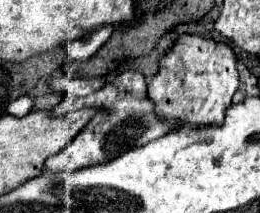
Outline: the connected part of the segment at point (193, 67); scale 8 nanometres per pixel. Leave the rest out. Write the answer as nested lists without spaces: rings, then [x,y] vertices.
[[[181,33],[159,57],[159,69],[149,81],[149,97],[157,103],[157,113],[165,119],[179,119],[183,125],[219,125],[237,87],[237,55],[229,45],[213,37]]]

